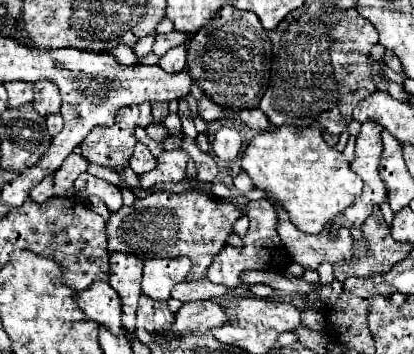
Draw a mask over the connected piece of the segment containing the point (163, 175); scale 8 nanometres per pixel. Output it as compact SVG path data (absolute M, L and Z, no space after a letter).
M181 149L164 151L157 160L158 164L155 170L139 176L141 182L137 184L137 188L147 190L147 188L161 184L161 182L183 182L183 180L187 180L186 165L187 160L189 160L187 152L183 152Z

